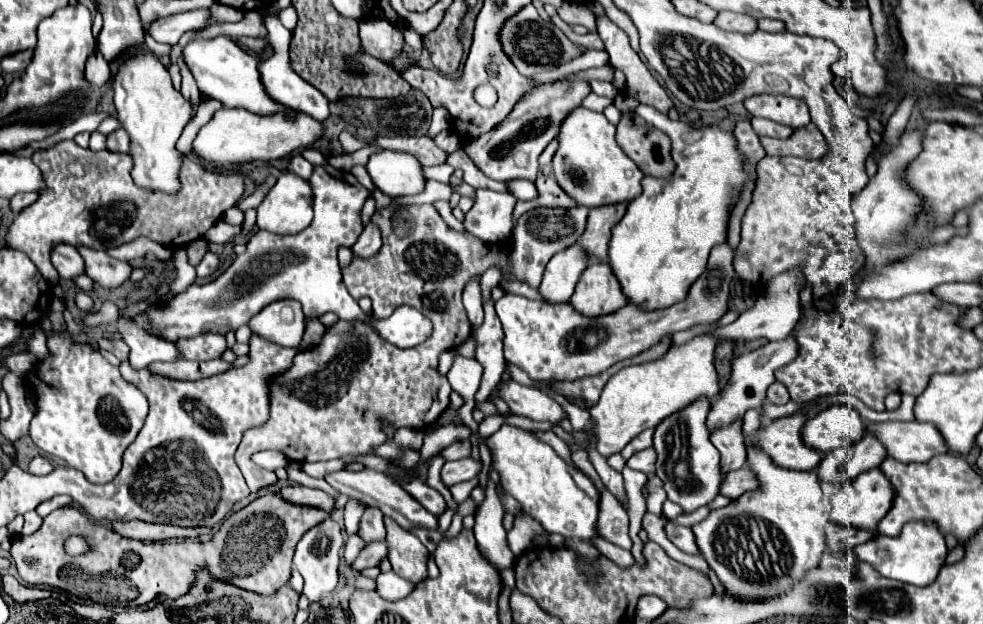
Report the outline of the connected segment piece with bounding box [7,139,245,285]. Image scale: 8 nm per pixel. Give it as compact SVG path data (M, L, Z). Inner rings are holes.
M71 139L59 141L55 147L37 149L31 161L43 171L47 191L15 217L7 233L7 245L27 253L39 273L53 285L57 285L59 275L49 261L49 253L57 243L107 249L143 235L171 249L183 247L203 237L245 193L241 175L211 169L187 157L181 161L181 189L177 193L167 195L163 191L137 187L131 179L133 157L129 153L115 153L109 149L91 151L79 147Z

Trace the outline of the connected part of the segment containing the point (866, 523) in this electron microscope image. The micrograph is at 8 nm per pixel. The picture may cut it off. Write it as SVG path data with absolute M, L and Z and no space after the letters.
M879 467L869 469L865 473L861 473L859 477L855 477L853 481L845 481L831 497L829 497L829 519L835 523L847 523L851 527L859 527L859 529L867 529L867 531L875 531L877 523L887 515L887 511L893 505L895 499L895 487L889 483L889 479L883 475L883 471Z

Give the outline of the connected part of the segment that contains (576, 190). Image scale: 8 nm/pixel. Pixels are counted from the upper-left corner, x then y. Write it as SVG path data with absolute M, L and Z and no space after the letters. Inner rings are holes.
M585 107L573 109L561 123L559 147L553 155L553 177L579 205L601 207L619 201L631 201L641 193L643 173L627 157L627 153L615 141L615 125L607 121L603 113L589 111Z

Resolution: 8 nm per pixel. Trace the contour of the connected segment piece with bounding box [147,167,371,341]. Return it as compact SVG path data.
M315 167L309 183L313 187L315 217L307 229L295 235L257 231L249 239L247 251L239 255L233 265L213 283L191 285L185 293L177 293L163 307L149 305L149 319L165 339L177 341L207 331L227 333L229 329L239 329L241 325L247 325L247 321L265 305L279 299L299 301L305 317L321 317L331 311L343 321L369 321L369 315L361 311L357 301L343 285L337 249L341 245L351 247L361 235L363 225L359 213L371 193L359 183L347 183L333 177L325 167Z

